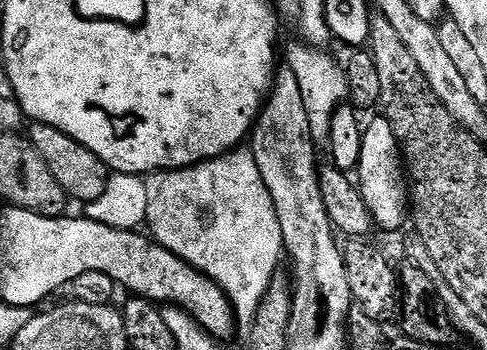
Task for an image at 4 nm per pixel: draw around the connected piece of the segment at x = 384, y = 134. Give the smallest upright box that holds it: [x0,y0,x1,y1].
[356,116,408,229]

